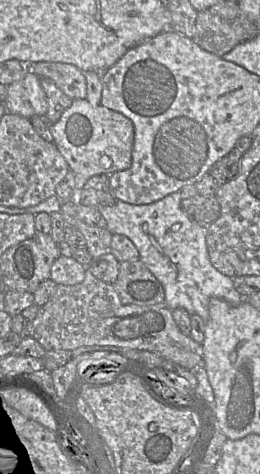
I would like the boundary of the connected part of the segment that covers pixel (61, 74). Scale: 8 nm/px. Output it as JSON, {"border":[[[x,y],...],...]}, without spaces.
{"border":[[[36,62],[25,64],[39,78],[48,78],[71,99],[86,98],[84,73],[75,65],[59,62]]]}

